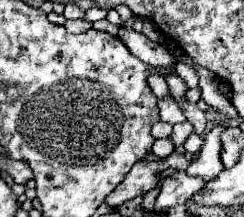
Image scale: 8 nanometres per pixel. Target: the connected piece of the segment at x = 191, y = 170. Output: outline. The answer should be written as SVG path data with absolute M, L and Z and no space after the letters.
M218 124L204 136L202 150L196 154L196 158L186 168L188 176L198 176L204 180L204 184L208 184L210 180L214 180L224 170L222 160L220 160L220 148L222 148L220 136L226 128L228 128L226 124Z

